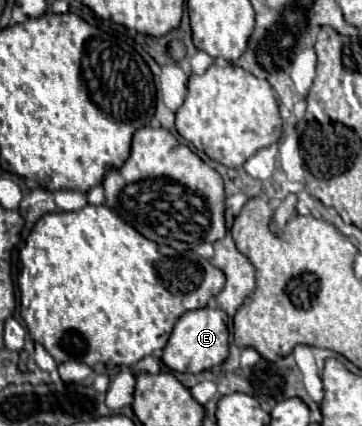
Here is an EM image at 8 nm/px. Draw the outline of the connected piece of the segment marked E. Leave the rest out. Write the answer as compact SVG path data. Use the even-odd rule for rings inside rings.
M202 307L184 313L172 329L172 335L162 349L162 363L178 373L200 373L220 365L228 357L228 327L222 309Z

